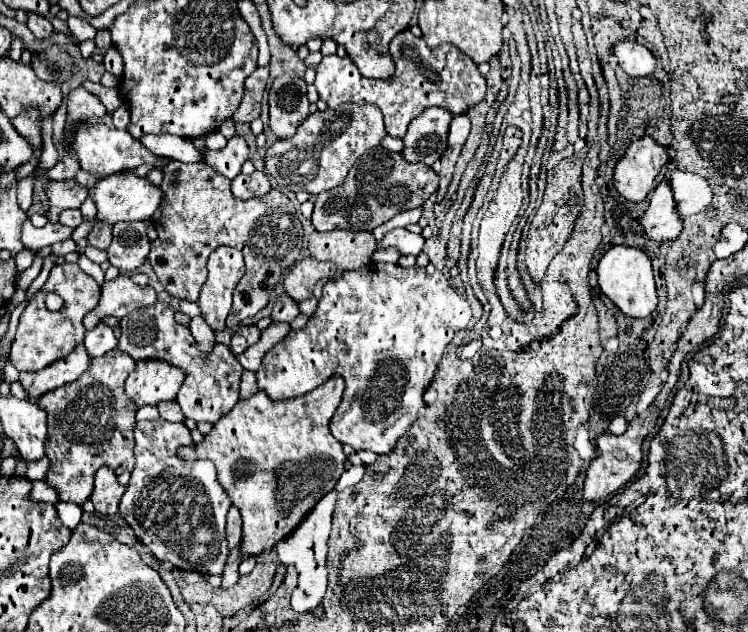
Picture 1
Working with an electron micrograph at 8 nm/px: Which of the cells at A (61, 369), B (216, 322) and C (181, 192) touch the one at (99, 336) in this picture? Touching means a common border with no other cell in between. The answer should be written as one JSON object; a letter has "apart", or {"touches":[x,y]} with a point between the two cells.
{"A":{"touches":[86,351]},"B":"apart","C":"apart"}

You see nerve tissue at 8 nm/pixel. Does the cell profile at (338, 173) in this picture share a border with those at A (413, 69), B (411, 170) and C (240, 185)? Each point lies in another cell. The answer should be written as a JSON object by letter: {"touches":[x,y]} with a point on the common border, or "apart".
{"A":{"touches":[365,105]},"B":{"touches":[348,171]},"C":{"touches":[269,176]}}

